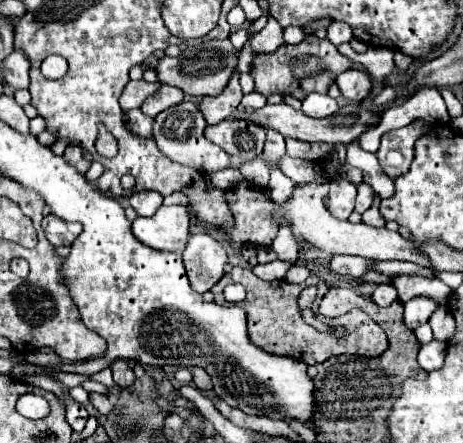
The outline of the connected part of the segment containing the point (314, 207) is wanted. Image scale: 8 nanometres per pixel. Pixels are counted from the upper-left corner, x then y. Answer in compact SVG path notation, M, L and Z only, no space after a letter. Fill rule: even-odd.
M317 180L311 184L297 184L293 188L291 198L285 204L273 202L273 220L281 226L283 222L289 224L293 236L325 254L355 254L355 256L365 256L373 260L409 260L419 266L431 266L425 254L415 252L415 244L405 240L399 232L387 230L387 228L373 228L363 222L349 222L349 220L337 220L335 216L329 214L329 210L323 204L323 198L327 196L329 190L329 180Z

